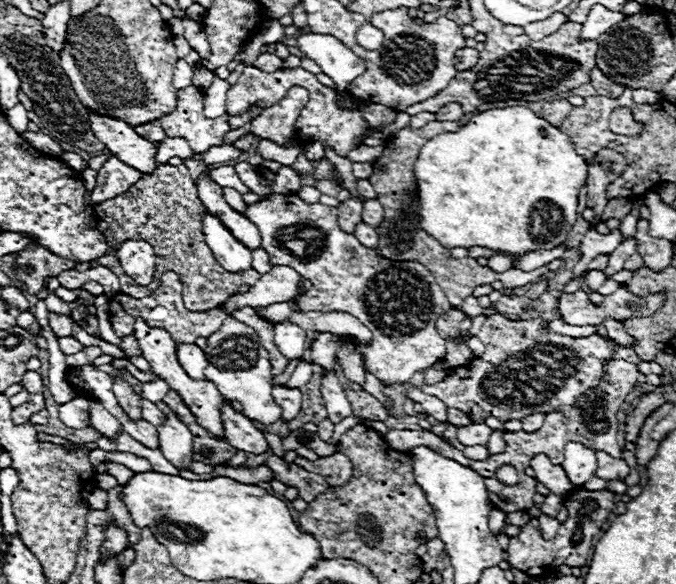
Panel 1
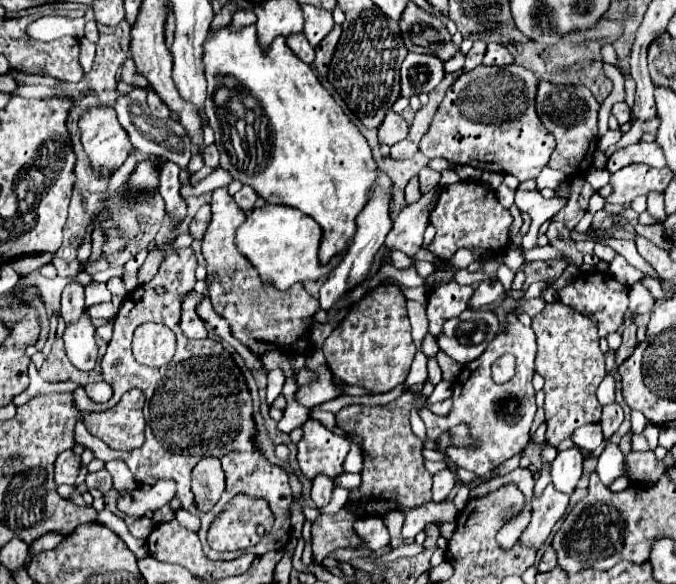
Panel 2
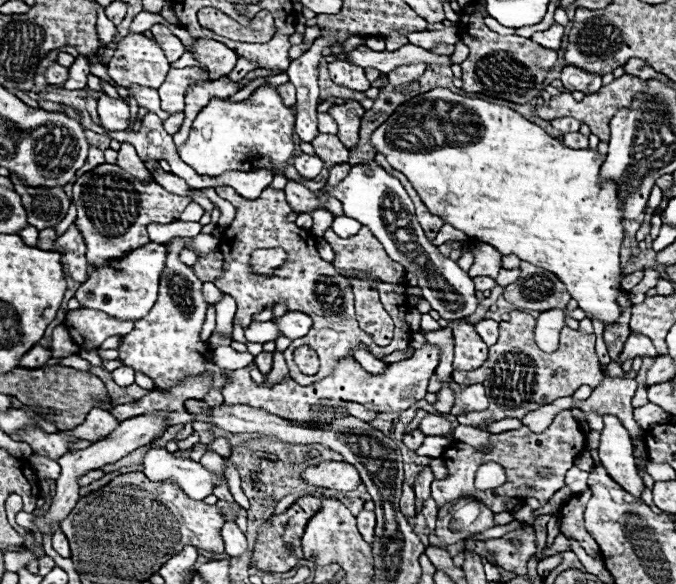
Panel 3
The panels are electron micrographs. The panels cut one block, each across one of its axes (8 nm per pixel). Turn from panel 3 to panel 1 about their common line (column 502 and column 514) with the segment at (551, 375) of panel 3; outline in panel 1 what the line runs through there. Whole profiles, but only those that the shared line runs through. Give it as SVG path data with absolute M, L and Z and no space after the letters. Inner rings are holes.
M494 314L488 316L482 326L482 342L486 352L482 358L474 358L470 364L460 368L450 368L444 380L438 384L424 384L422 390L444 400L446 406L462 410L474 424L486 420L486 416L496 416L502 422L508 420L522 420L528 414L548 414L548 412L562 412L576 402L578 396L584 394L586 388L594 388L596 380L602 376L602 360L612 356L610 344L602 336L588 336L588 338L570 338L560 336L548 330L548 322L542 318L514 322L508 314Z

